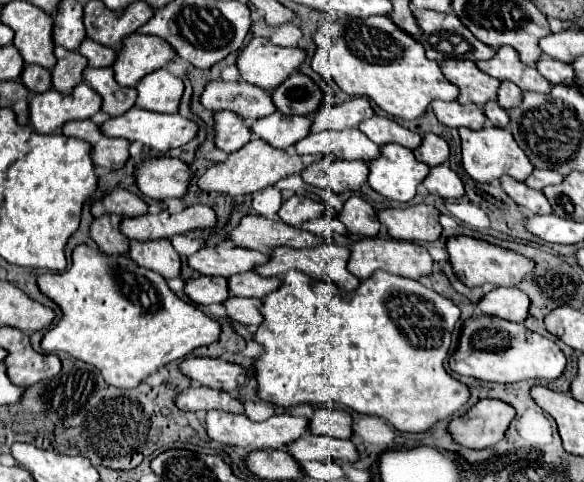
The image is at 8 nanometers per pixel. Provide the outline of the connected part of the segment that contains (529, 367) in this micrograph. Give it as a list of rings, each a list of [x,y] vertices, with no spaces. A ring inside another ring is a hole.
[[[488,314],[472,316],[466,320],[460,346],[450,358],[450,368],[460,376],[472,376],[490,382],[520,382],[520,380],[556,380],[566,368],[566,356],[556,346],[556,342],[528,330],[524,324],[508,322]],[[512,372],[522,374],[522,378],[512,378]]]

